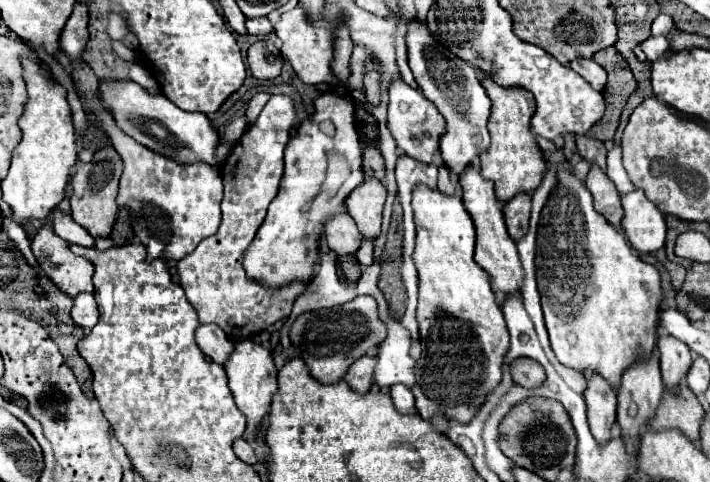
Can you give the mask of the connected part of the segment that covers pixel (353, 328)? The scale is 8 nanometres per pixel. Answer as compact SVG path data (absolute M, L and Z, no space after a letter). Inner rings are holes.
M356 297L342 307L320 309L300 315L290 329L290 339L296 353L308 365L312 377L316 377L320 383L338 383L346 375L344 381L352 385L354 391L368 393L372 387L376 357L366 353L370 353L386 339L386 325L378 317L378 305L374 297Z

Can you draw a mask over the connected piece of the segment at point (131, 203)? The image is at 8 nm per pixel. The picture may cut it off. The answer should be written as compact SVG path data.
M82 3L74 5L74 11L62 31L62 51L76 61L74 69L74 83L78 85L84 107L94 107L94 117L108 133L114 149L124 161L124 171L120 179L120 193L118 193L118 207L126 207L132 215L132 227L138 239L148 249L148 261L154 259L174 259L180 261L188 253L196 249L196 245L214 235L220 227L220 201L222 201L222 179L218 169L210 165L196 163L196 165L180 165L168 157L160 157L150 149L144 149L138 141L132 141L118 125L108 111L98 107L96 89L98 77L80 61L80 55L88 43L88 7Z

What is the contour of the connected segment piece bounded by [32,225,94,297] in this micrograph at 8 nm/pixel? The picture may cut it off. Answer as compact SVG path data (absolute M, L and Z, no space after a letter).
M44 225L32 239L32 253L36 255L40 267L48 277L70 297L78 293L94 293L92 273L94 267L90 261L74 255L70 245L60 239L50 225Z

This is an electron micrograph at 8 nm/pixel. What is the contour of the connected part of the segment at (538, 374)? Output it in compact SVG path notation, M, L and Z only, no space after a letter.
M526 357L516 359L512 363L512 377L514 377L514 383L518 383L526 389L540 387L546 381L546 373L544 373L542 365L538 365L536 361L526 359Z

